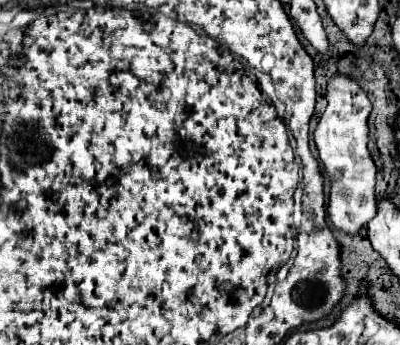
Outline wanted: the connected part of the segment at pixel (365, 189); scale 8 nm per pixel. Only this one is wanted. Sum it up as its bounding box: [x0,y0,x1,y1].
[315,73,377,235]

